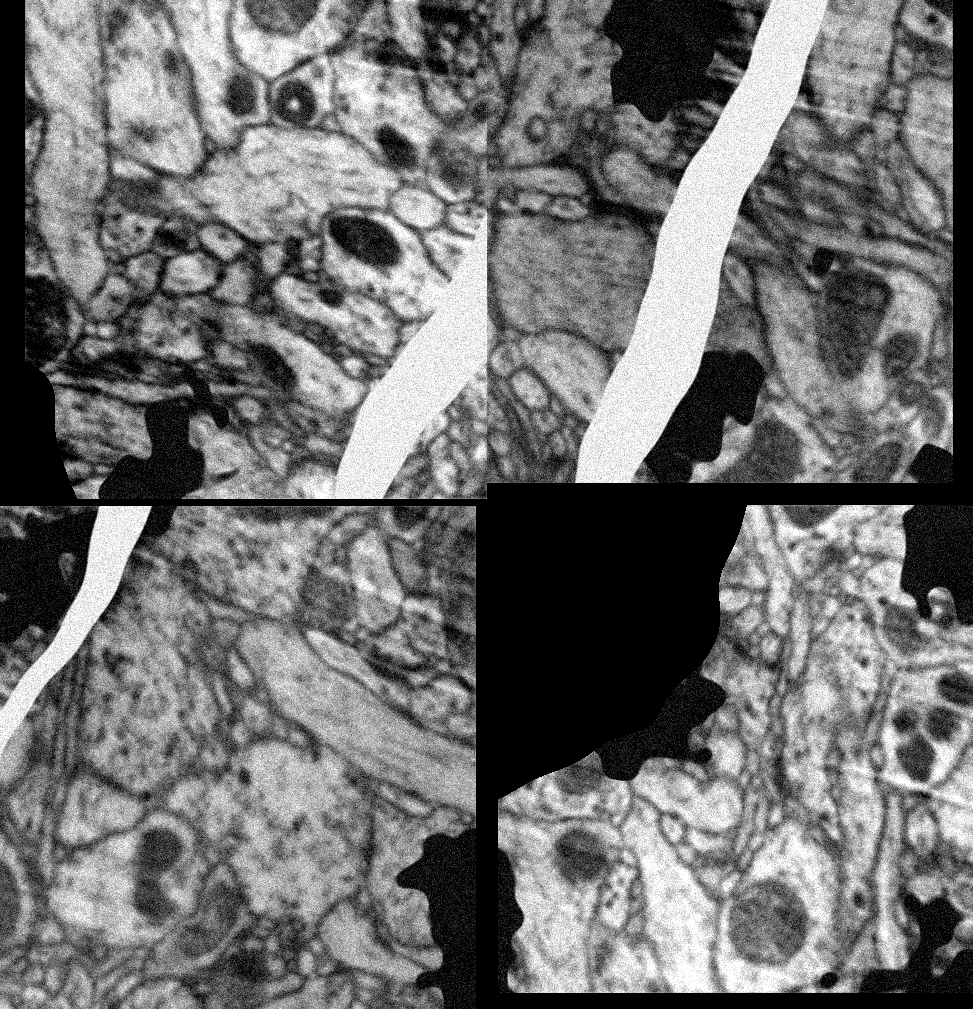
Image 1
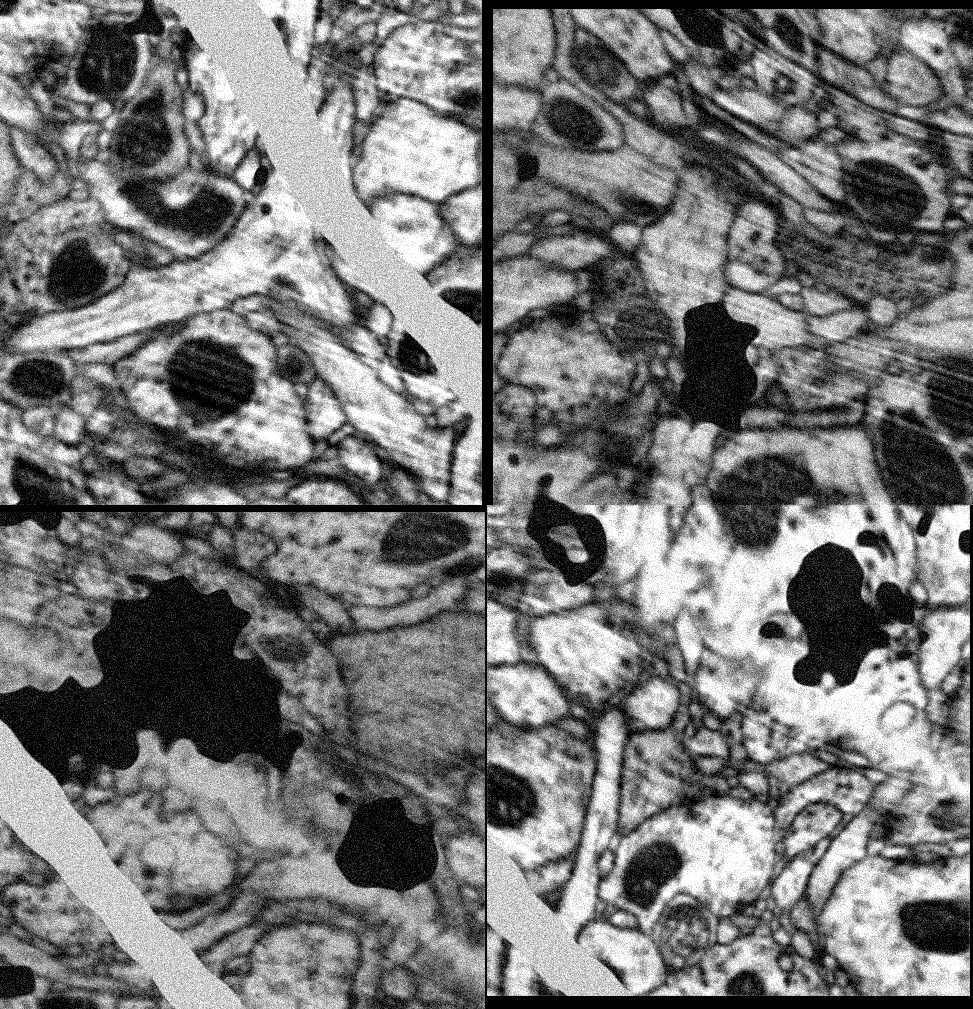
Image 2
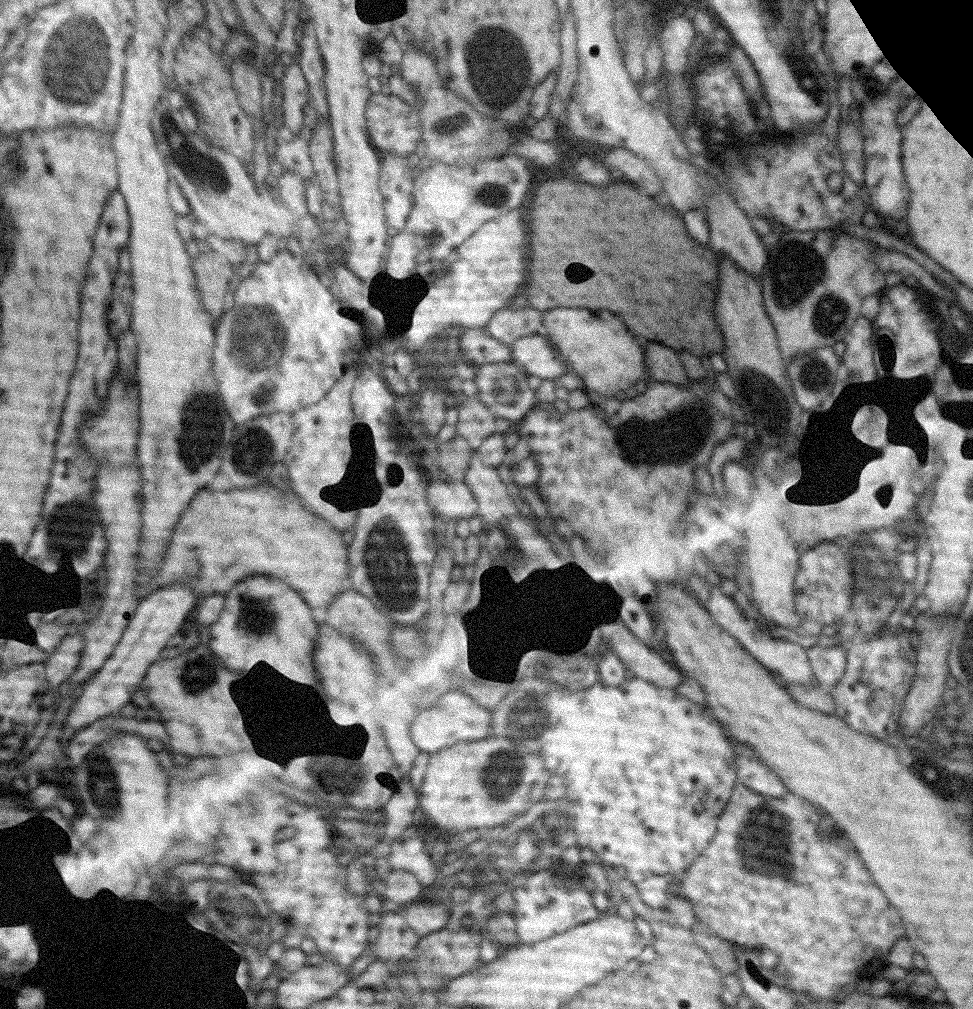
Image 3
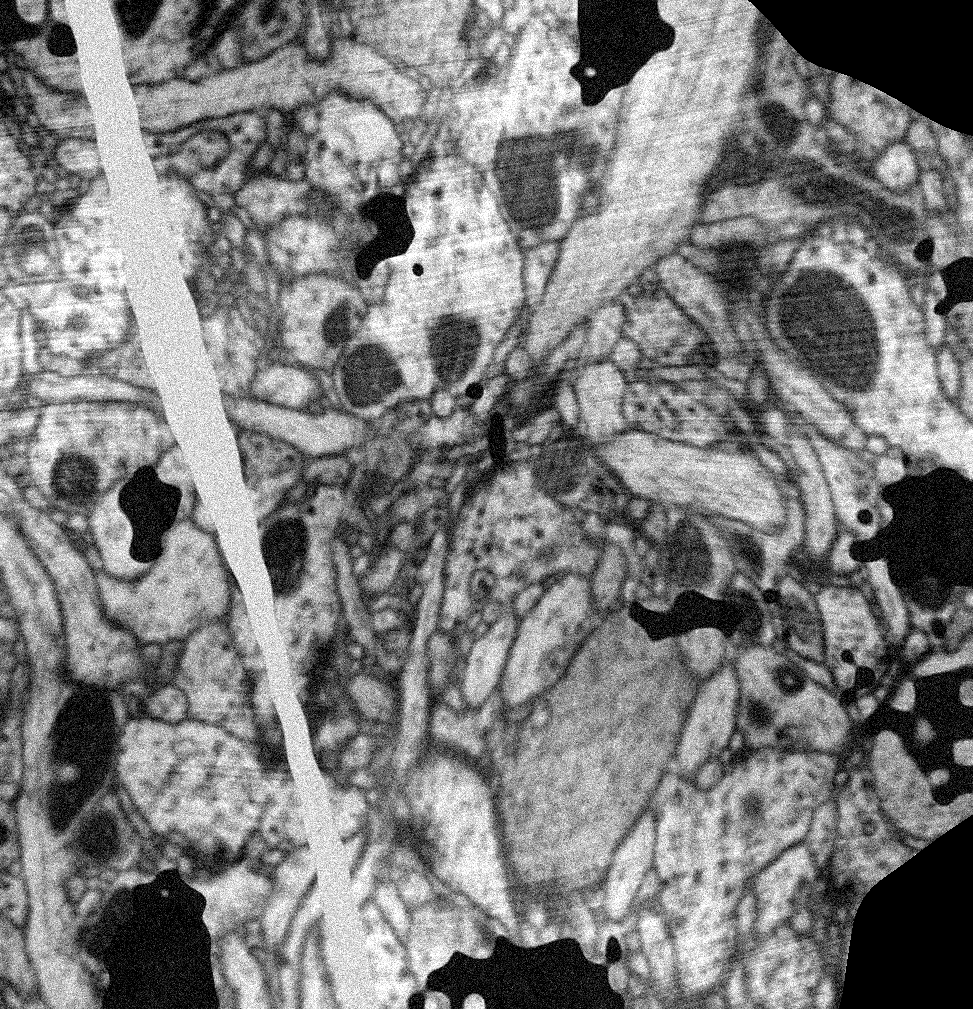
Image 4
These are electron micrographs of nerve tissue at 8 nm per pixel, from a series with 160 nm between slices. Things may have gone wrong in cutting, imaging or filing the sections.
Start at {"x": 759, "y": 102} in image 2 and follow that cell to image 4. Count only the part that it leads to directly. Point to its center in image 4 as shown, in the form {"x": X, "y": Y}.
{"x": 844, "y": 559}

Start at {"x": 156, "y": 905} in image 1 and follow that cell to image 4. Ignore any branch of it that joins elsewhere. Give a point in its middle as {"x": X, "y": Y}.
{"x": 314, "y": 321}

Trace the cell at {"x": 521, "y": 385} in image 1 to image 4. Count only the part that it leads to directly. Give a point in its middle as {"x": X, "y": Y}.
{"x": 485, "y": 662}

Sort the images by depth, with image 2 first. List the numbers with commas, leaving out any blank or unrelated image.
2, 4, 3, 1

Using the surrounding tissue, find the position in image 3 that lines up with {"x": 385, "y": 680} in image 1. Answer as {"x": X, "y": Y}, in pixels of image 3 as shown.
{"x": 771, "y": 643}

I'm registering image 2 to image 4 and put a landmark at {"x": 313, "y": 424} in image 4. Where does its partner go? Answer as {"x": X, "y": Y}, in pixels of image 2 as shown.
{"x": 649, "y": 632}

